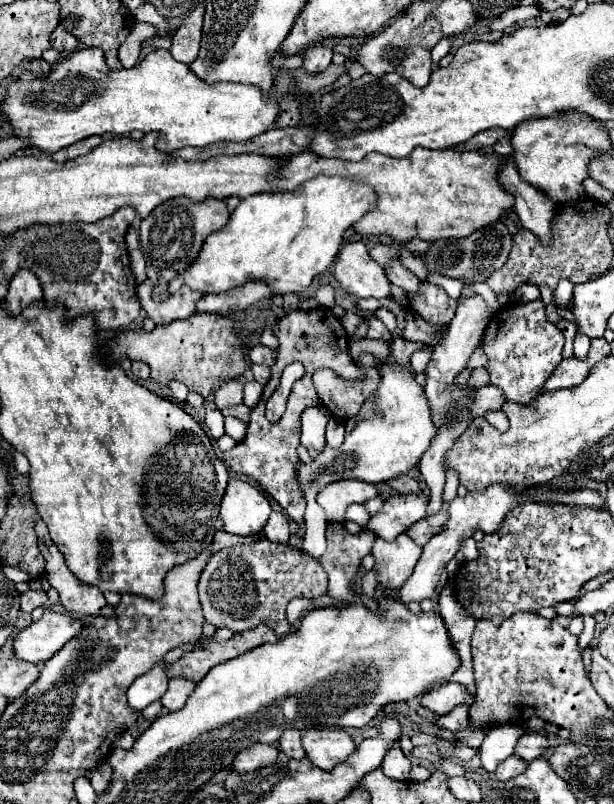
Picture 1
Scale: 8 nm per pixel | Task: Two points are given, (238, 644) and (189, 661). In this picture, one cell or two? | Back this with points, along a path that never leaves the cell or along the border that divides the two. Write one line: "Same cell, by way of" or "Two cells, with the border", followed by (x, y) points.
Same cell, by way of (236, 642), (216, 655), (200, 655)

